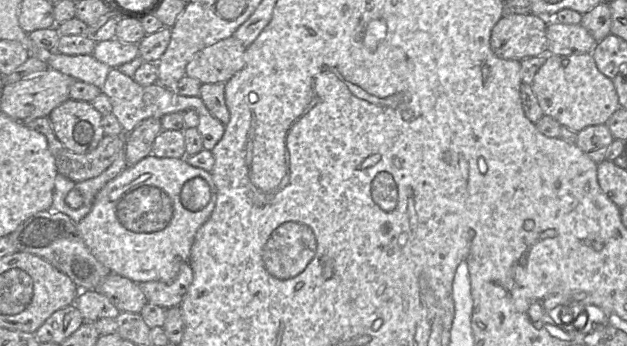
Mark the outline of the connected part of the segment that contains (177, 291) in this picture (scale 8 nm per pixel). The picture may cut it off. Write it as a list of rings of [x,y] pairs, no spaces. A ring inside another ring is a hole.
[[[183,263],[171,282],[147,281],[138,283],[147,302],[164,308],[178,306],[193,281],[193,270],[189,263]]]

